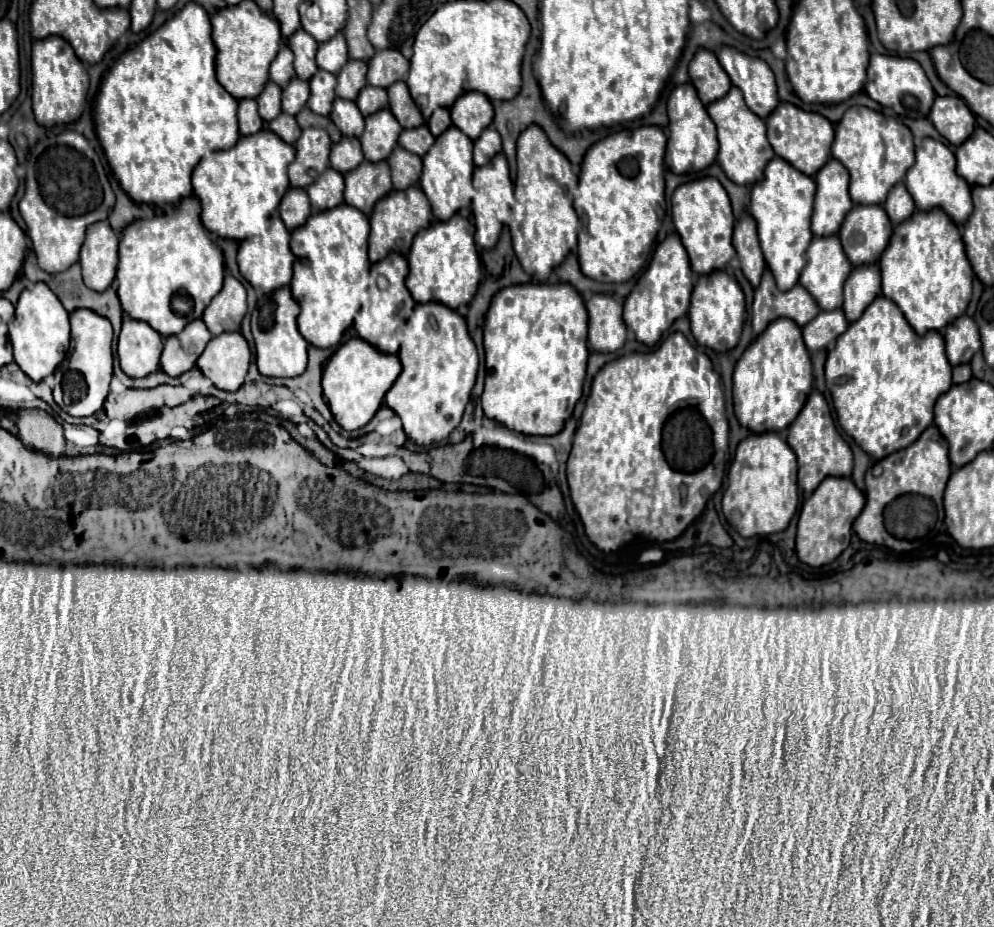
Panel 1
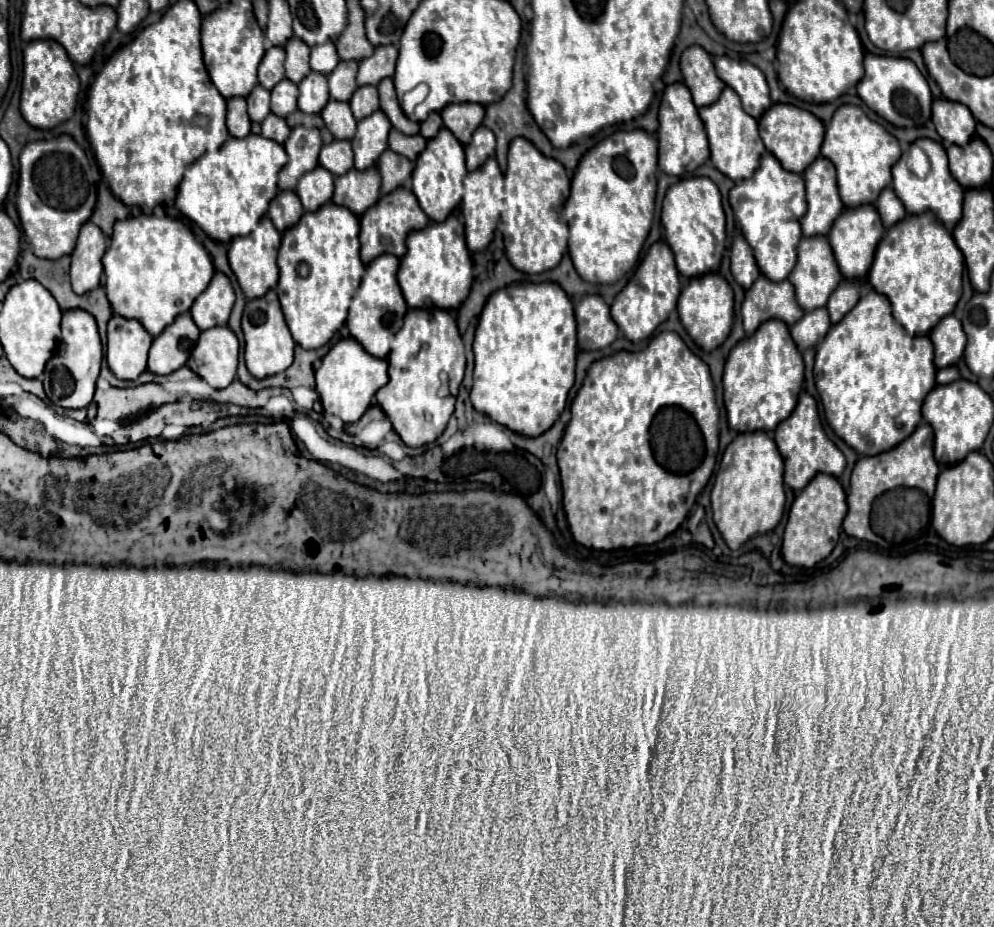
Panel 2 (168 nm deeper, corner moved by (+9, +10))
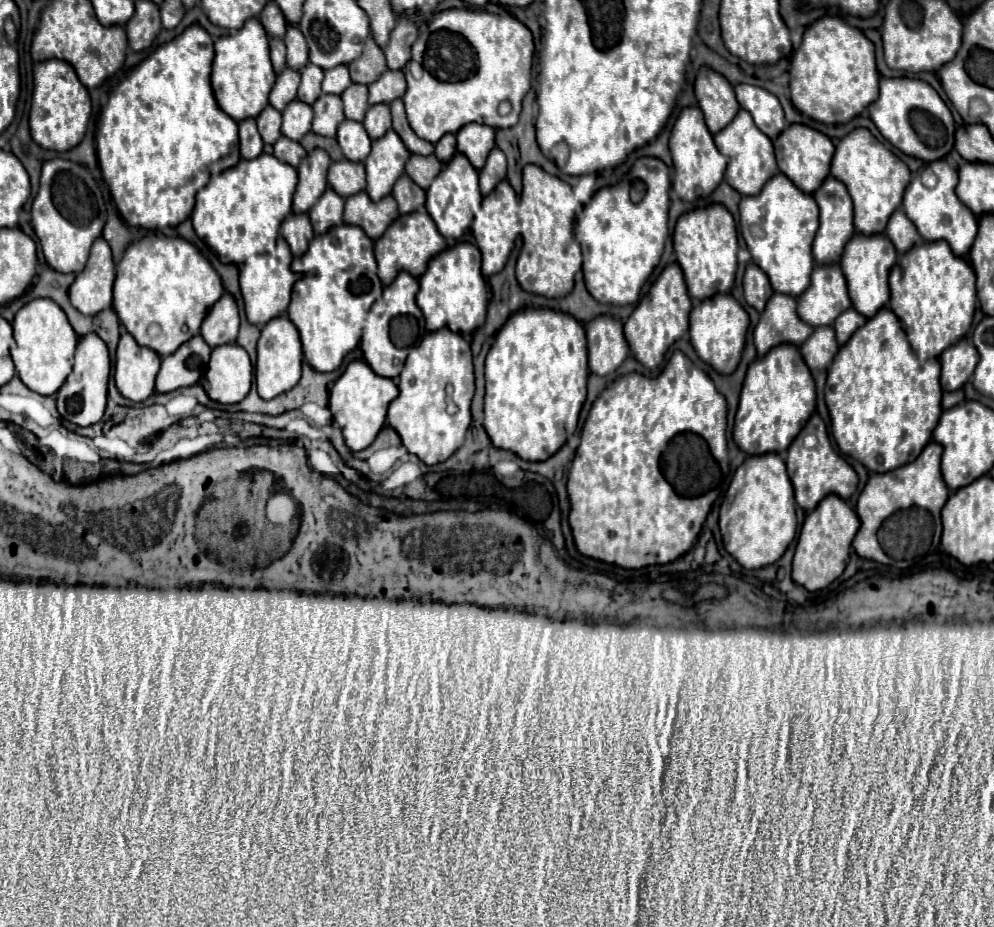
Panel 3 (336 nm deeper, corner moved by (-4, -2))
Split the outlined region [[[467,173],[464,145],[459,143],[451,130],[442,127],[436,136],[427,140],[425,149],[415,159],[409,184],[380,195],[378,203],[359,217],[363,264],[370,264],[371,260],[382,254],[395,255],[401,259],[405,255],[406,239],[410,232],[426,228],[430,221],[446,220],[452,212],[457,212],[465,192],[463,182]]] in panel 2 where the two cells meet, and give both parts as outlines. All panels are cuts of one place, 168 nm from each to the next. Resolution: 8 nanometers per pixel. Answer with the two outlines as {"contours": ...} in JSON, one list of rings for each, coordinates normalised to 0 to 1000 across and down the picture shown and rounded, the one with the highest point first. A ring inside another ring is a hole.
{"contours":[[[[445,137],[439,147],[430,151],[428,161],[418,172],[414,192],[410,198],[422,217],[422,223],[428,228],[433,238],[449,237],[455,229],[463,225],[470,187],[467,156],[462,154],[454,140]]],[[[411,200],[400,201],[397,206],[382,210],[380,219],[371,223],[361,237],[363,237],[361,261],[365,285],[372,285],[373,280],[384,274],[397,275],[403,279],[407,275],[410,252],[418,247],[429,246],[433,239],[428,228],[422,223],[422,217],[419,216]]]]}

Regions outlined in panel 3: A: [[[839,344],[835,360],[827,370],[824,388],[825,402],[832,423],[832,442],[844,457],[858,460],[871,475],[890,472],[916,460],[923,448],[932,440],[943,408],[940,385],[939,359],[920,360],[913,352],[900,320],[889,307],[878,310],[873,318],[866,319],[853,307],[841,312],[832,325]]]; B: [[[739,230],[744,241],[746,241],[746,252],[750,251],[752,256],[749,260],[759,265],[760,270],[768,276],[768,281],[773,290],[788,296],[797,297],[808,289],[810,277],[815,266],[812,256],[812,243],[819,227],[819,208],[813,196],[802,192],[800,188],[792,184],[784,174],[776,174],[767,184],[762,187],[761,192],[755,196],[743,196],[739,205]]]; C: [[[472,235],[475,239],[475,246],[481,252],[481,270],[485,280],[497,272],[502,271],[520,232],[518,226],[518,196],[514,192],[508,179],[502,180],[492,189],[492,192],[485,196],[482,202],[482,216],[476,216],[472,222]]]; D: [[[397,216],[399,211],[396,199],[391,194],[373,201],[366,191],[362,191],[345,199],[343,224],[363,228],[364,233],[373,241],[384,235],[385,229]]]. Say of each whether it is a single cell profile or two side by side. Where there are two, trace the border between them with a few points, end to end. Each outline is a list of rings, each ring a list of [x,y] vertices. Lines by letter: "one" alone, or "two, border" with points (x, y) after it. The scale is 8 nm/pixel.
A: two, border (867, 319), (853, 333), (839, 347)
B: one
C: one
D: one

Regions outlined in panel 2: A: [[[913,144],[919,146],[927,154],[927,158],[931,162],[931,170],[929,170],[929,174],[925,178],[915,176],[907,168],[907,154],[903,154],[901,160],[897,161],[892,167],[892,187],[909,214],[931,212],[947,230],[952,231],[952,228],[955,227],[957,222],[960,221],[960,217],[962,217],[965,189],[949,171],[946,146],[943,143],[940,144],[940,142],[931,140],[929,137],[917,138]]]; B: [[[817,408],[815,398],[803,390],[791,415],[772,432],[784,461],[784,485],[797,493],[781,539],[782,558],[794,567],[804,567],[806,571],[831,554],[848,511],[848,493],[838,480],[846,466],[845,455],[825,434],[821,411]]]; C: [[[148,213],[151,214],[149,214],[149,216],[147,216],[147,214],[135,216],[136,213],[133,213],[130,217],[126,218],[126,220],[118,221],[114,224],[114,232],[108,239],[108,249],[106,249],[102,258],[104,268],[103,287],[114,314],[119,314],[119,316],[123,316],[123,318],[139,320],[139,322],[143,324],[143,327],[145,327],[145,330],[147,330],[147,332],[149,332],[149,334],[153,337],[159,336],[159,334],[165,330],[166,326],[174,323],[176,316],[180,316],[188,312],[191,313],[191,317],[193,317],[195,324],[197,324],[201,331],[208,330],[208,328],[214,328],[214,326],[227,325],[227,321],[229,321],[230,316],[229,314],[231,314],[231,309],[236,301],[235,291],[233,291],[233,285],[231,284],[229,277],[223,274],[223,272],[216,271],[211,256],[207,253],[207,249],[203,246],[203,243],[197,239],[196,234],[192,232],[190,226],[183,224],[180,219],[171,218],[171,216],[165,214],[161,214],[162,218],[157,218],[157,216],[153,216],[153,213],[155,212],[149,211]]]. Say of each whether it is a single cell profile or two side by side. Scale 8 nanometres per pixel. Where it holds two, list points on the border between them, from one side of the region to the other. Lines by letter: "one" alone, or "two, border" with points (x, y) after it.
A: one
B: two, border (837, 477), (819, 472), (797, 494)
C: two, border (216, 271), (206, 288), (194, 300), (189, 311)

